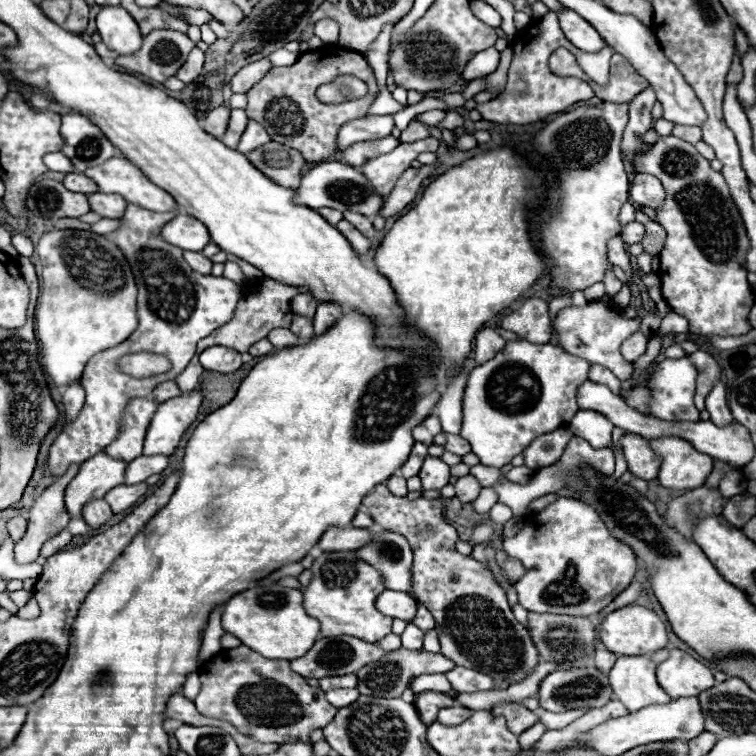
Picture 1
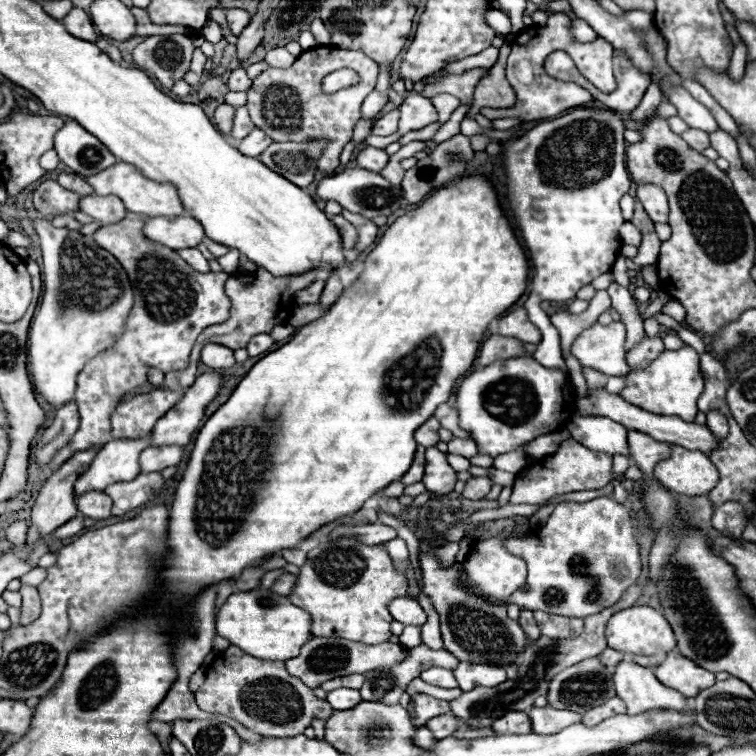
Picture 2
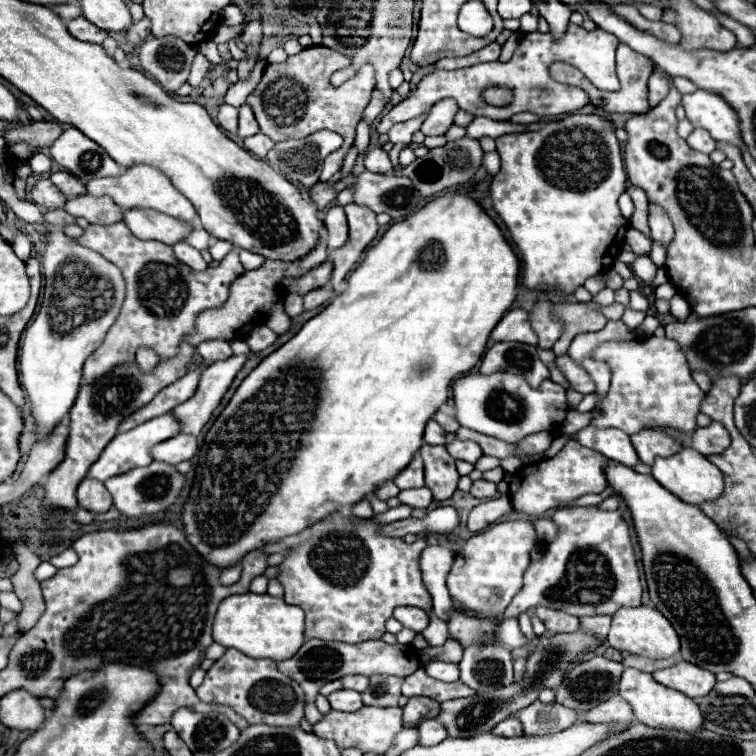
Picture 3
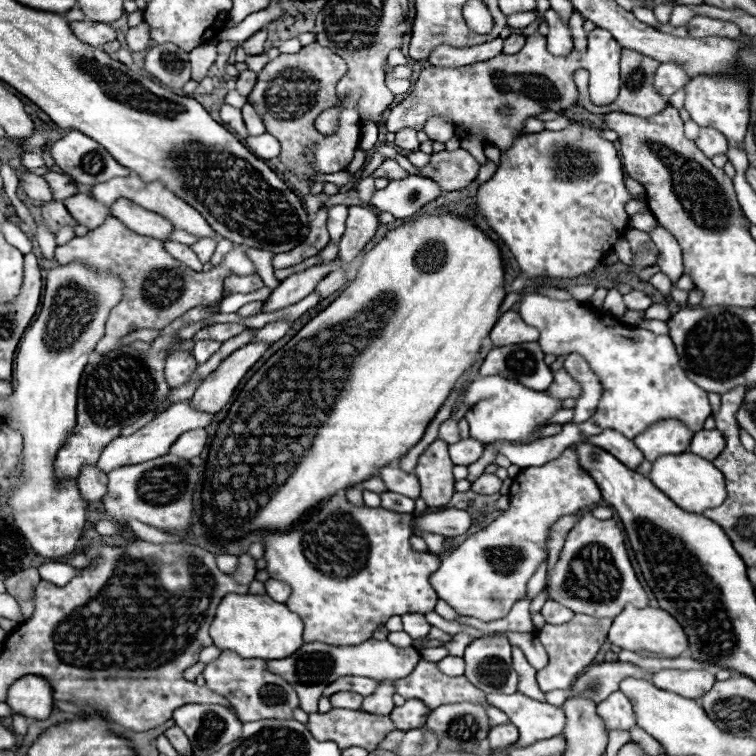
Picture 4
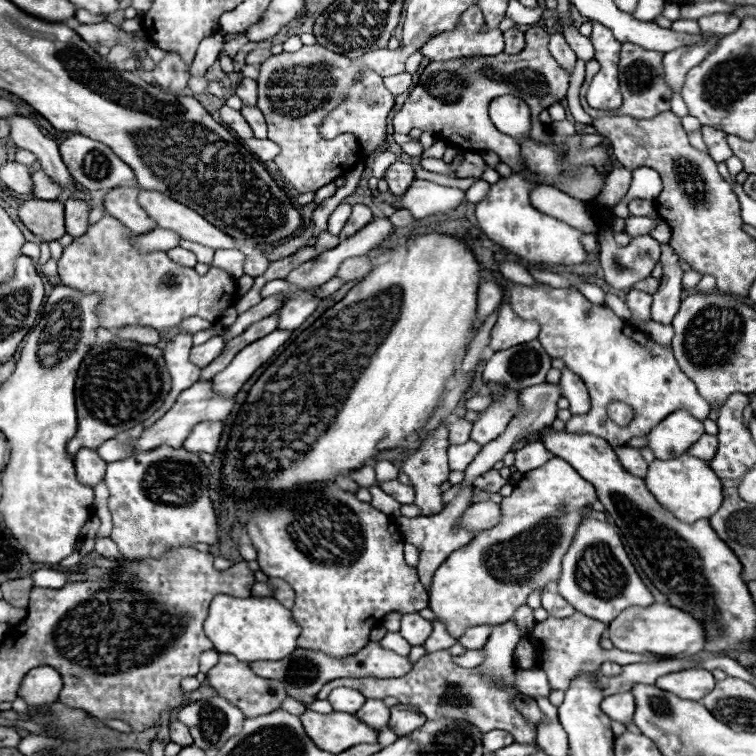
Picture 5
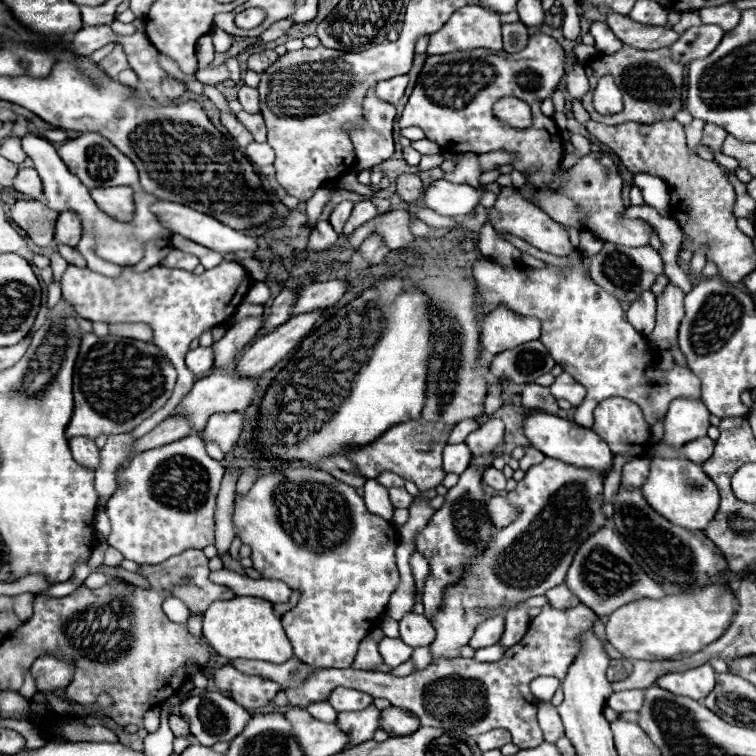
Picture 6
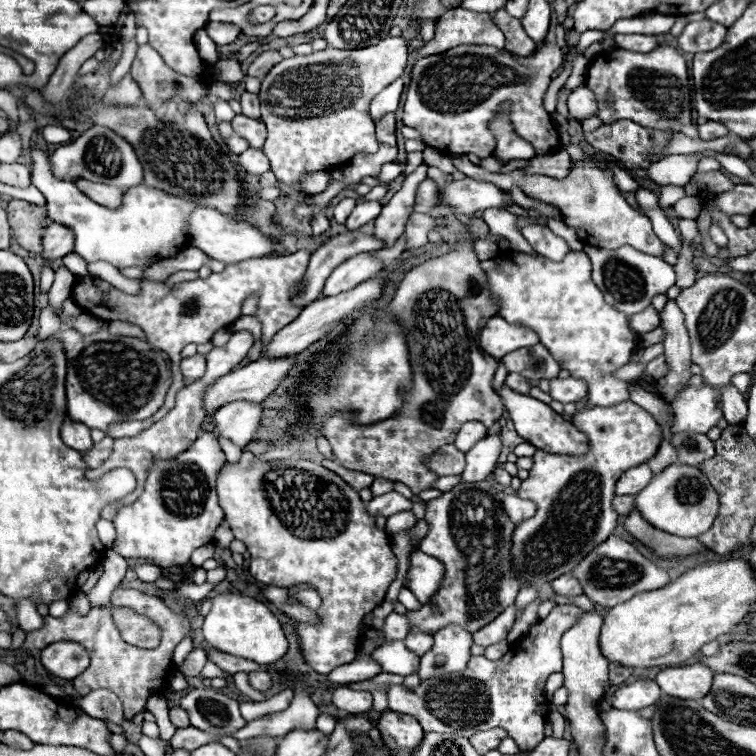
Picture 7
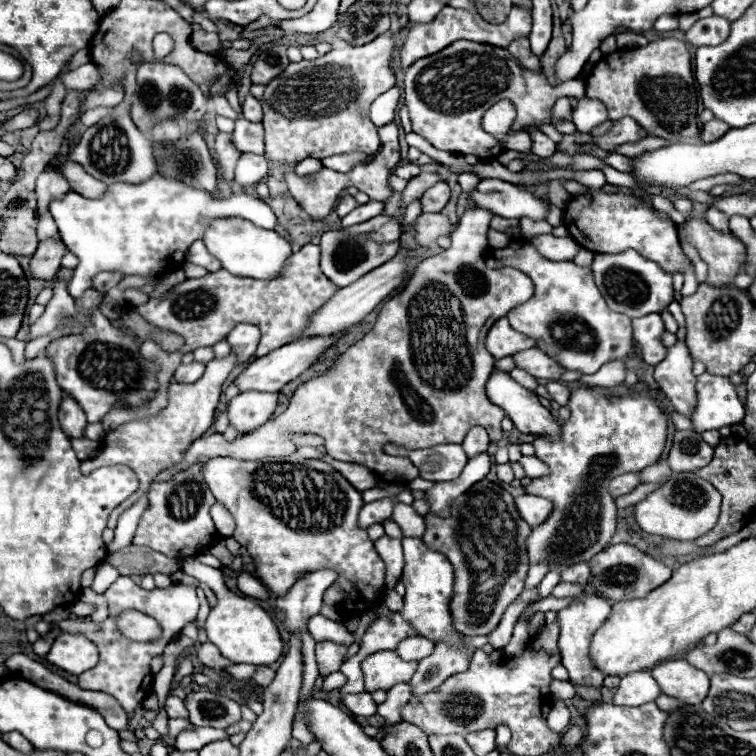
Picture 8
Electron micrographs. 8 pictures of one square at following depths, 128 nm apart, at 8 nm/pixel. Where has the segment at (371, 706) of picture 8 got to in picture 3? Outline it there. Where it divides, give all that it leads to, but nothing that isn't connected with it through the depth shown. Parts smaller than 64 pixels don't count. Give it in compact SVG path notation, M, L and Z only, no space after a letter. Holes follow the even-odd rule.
M352 690L332 692L328 696L328 702L330 702L332 710L340 710L340 712L356 712L364 706L360 700L360 692L352 692Z

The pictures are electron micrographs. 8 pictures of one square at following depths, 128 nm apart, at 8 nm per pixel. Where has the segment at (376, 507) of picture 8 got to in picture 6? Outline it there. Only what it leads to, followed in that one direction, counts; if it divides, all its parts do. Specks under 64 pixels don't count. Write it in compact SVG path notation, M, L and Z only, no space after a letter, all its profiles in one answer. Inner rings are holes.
M388 488L388 492L390 492L390 502L394 504L394 508L408 508L414 500L404 488Z

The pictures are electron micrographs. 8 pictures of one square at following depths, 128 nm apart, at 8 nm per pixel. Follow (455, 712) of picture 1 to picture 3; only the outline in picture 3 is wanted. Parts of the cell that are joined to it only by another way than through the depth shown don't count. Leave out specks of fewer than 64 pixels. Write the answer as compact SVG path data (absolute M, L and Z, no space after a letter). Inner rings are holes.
M434 718L434 720L424 720L420 726L418 726L418 732L420 732L420 746L432 746L432 744L438 744L440 740L444 740L448 734L446 734L446 728Z

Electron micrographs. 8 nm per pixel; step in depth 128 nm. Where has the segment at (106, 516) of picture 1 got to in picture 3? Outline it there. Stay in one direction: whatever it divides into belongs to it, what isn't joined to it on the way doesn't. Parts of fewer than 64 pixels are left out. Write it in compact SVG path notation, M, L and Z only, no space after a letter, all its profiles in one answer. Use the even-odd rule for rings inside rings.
M82 480L78 486L78 504L94 514L108 512L112 508L112 496L98 480Z

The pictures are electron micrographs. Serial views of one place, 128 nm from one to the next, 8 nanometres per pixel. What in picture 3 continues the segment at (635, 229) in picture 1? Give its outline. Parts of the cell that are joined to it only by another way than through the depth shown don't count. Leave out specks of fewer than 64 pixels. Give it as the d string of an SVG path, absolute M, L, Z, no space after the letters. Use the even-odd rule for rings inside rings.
M628 228L626 242L632 246L632 252L636 252L636 254L646 254L652 248L652 240L646 238L642 232L638 232L634 228Z

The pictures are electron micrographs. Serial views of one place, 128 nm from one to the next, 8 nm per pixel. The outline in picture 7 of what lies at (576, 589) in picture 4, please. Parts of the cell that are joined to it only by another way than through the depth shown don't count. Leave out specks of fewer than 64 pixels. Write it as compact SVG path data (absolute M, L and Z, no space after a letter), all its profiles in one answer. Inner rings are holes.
M610 536L604 544L598 544L592 552L588 552L588 556L584 556L584 560L580 560L580 564L572 570L572 576L580 580L584 594L602 608L612 608L630 600L634 594L658 590L670 582L666 570L646 560L630 542L618 536Z

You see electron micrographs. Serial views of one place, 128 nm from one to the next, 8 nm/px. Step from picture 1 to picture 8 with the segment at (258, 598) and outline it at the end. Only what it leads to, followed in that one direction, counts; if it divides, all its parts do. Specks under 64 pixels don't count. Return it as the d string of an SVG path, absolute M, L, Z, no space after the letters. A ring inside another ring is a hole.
M196 556L184 558L182 570L200 582L206 582L218 598L218 604L210 610L210 614L206 618L206 634L208 634L208 640L218 646L218 650L222 652L224 658L228 658L236 664L268 666L282 656L282 640L280 640L278 626L274 624L270 614L262 606L258 606L254 600L248 600L248 597L236 596L234 592L230 592L224 586L222 572L216 568L204 566L202 562L196 560Z

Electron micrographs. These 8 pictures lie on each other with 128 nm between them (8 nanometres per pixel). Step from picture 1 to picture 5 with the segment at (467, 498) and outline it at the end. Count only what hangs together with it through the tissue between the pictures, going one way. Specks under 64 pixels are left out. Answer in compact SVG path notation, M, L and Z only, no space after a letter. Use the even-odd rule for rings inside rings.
M488 470L486 474L482 474L474 480L474 488L480 488L484 492L498 492L504 484L506 484L506 480L498 474L498 470Z

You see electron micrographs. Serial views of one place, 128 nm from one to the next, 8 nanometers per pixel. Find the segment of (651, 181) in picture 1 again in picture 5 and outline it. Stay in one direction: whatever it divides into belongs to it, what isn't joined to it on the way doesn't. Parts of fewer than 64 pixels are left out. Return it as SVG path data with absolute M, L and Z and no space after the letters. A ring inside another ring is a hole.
M660 244L662 246L662 268L664 276L660 280L660 288L654 294L654 304L652 304L652 320L660 324L670 324L672 316L676 316L680 308L680 292L682 292L682 268L680 268L680 258L674 254L670 244Z

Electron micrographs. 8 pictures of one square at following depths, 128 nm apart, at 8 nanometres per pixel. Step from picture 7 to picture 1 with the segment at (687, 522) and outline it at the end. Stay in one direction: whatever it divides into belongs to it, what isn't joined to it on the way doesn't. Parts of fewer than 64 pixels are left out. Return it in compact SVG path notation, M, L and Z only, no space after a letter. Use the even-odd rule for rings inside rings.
M660 436L648 440L652 450L662 458L658 480L666 488L692 490L704 486L714 468L714 460L700 454L684 438Z

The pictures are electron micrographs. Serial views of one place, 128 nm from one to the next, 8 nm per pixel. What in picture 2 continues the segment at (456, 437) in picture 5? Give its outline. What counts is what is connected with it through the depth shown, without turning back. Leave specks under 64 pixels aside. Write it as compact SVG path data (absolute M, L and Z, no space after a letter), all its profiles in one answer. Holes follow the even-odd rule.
M432 416L430 420L426 420L416 432L414 432L414 438L416 438L416 442L418 444L422 444L422 446L436 446L438 442L440 442L440 438L438 438L438 428L440 428L440 422Z

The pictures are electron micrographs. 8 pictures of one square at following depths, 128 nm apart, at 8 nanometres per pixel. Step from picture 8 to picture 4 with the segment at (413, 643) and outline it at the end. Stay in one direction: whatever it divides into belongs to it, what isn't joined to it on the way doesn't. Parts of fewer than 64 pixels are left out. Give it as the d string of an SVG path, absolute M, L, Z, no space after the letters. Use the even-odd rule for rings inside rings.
M404 614L402 624L404 624L404 632L408 632L410 638L426 638L432 628L422 614Z

